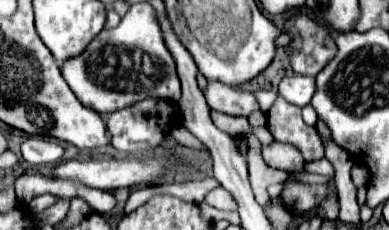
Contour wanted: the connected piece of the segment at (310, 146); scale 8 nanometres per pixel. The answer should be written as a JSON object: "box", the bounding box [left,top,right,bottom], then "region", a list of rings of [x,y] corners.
{"box":[267,97,325,163],"region":[[[277,97],[273,107],[267,111],[267,129],[279,143],[289,143],[297,147],[305,163],[319,161],[325,157],[319,133],[315,127],[305,125],[301,119],[301,109],[283,97]]]}

